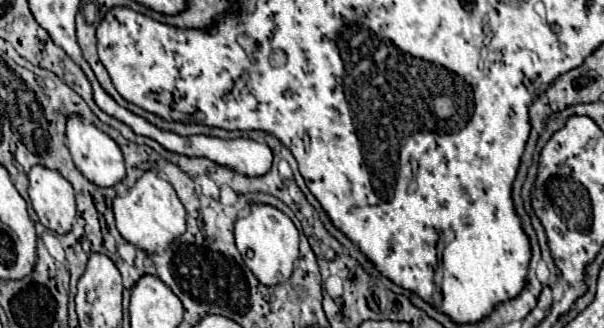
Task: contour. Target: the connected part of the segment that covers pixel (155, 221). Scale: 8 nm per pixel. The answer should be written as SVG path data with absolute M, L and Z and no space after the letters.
M146 171L124 197L114 199L114 215L120 235L148 255L156 255L166 249L186 229L184 205L180 203L174 187L166 179L160 179L154 171Z

